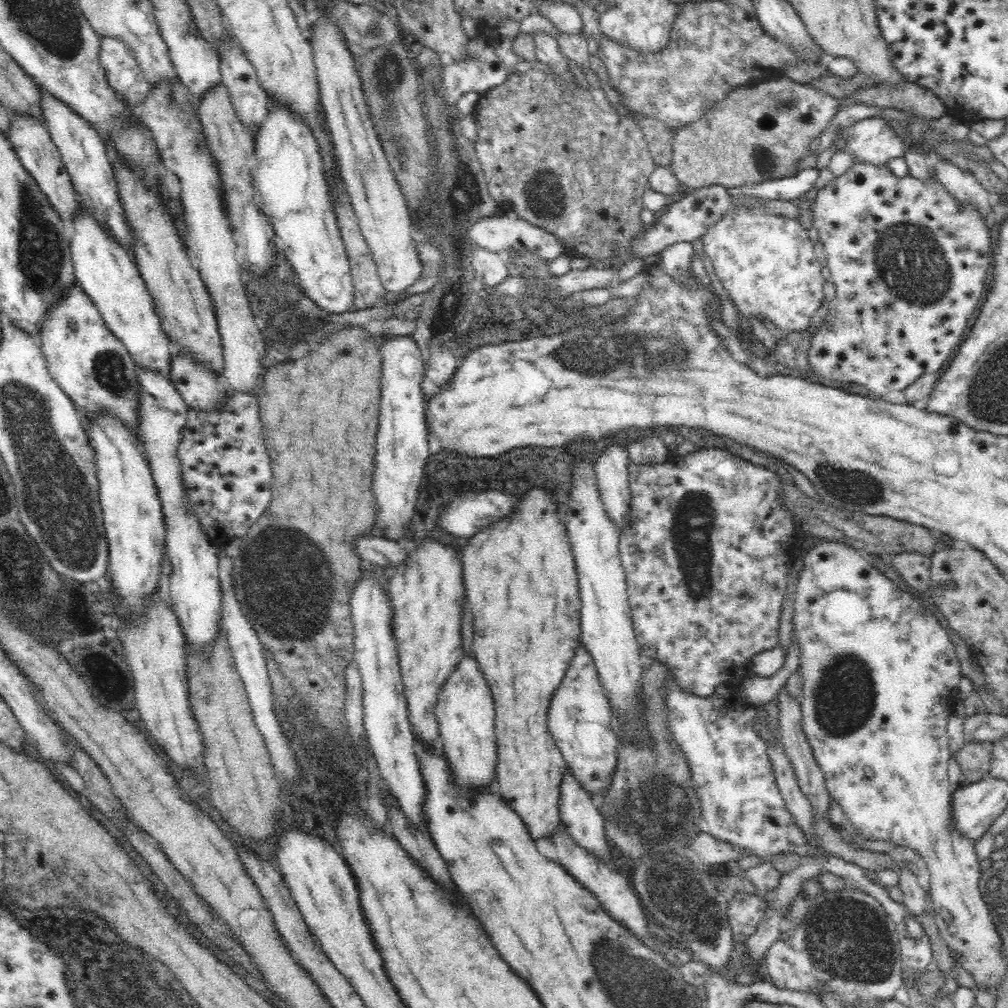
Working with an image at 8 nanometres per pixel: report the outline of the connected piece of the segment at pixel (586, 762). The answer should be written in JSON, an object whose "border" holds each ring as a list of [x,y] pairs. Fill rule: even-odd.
{"border":[[[581,642],[575,648],[570,666],[554,692],[547,715],[549,733],[562,753],[567,768],[572,771],[574,779],[591,796],[598,796],[604,790],[608,790],[615,774],[619,740],[612,724],[609,697],[606,696],[599,680],[594,659]]]}

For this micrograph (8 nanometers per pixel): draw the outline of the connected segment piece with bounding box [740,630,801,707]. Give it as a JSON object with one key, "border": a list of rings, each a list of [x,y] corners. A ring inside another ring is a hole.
{"border":[[[793,630],[790,646],[788,646],[788,652],[785,654],[788,654],[790,658],[786,659],[785,663],[776,671],[776,674],[764,677],[756,673],[750,673],[741,680],[740,685],[745,698],[755,707],[774,699],[780,688],[787,684],[788,677],[794,671],[799,670],[801,654]]]}

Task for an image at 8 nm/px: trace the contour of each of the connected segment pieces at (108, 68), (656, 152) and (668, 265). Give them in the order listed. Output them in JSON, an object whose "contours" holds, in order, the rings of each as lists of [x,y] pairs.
{"contours":[[[[112,36],[102,37],[99,57],[110,86],[123,102],[131,106],[141,105],[150,92],[151,84],[129,46]]],[[[647,117],[644,123],[640,123],[640,129],[644,133],[644,139],[648,143],[648,150],[654,162],[660,166],[670,167],[672,162],[672,139],[675,132],[668,129],[662,121]]],[[[674,244],[667,246],[662,252],[661,269],[677,282],[690,288],[696,282],[691,262],[694,249],[691,244]]]]}

